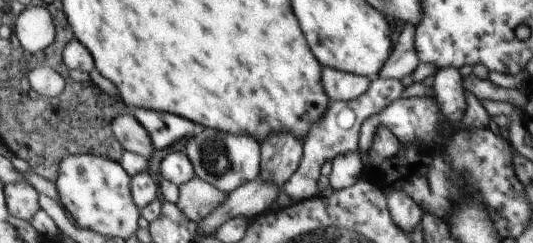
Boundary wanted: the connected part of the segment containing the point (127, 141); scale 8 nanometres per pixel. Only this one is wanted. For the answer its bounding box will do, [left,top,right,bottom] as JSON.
[113,114,157,159]

